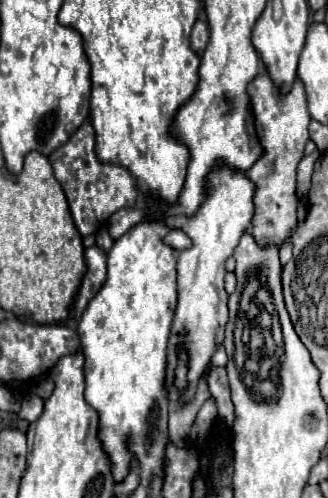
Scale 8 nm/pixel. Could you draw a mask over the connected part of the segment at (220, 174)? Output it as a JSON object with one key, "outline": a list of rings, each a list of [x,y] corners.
{"outline":[[[221,164],[221,166],[215,166],[207,174],[205,198],[193,216],[179,214],[164,218],[164,222],[169,228],[183,230],[193,242],[193,246],[183,250],[181,256],[177,258],[179,304],[175,310],[173,332],[171,332],[171,340],[169,340],[169,368],[167,368],[167,388],[169,388],[169,398],[173,402],[179,400],[179,394],[173,388],[177,346],[183,342],[179,332],[187,332],[185,344],[187,344],[187,350],[191,356],[189,358],[189,374],[187,374],[189,388],[185,392],[189,398],[195,396],[195,388],[197,388],[197,382],[199,382],[205,366],[209,364],[217,346],[223,342],[225,324],[227,324],[227,292],[223,288],[225,260],[237,248],[241,234],[251,226],[251,218],[255,212],[253,194],[255,194],[255,184],[247,178],[245,172],[239,172],[235,168]]]}

